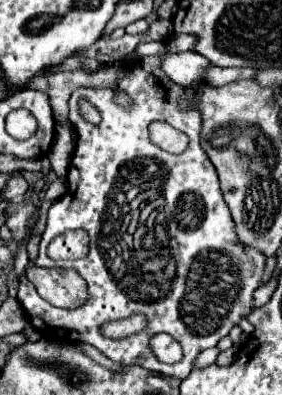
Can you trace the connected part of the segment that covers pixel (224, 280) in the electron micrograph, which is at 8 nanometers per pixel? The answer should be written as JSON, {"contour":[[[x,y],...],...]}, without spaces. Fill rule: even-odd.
{"contour":[[[173,34],[165,42],[165,52],[145,56],[141,60],[135,60],[133,66],[125,62],[125,74],[117,80],[117,88],[129,92],[135,100],[135,106],[125,110],[113,102],[113,88],[77,88],[69,98],[69,110],[71,110],[71,126],[77,136],[75,152],[73,152],[73,164],[69,170],[69,182],[67,192],[51,206],[45,232],[41,236],[39,254],[33,260],[35,266],[41,268],[73,268],[77,270],[83,280],[89,284],[89,300],[73,310],[55,308],[49,302],[41,300],[39,294],[31,294],[31,282],[27,280],[25,272],[19,278],[19,294],[17,300],[21,302],[23,310],[29,314],[29,322],[47,338],[57,340],[63,344],[69,342],[89,342],[95,348],[99,348],[105,356],[111,360],[131,362],[141,358],[141,366],[147,370],[159,372],[166,376],[185,378],[193,370],[195,356],[205,350],[213,348],[221,338],[229,334],[233,326],[237,326],[243,318],[247,318],[253,310],[253,292],[259,288],[265,272],[265,254],[259,250],[253,250],[251,246],[245,246],[239,242],[233,218],[229,218],[229,208],[223,202],[223,194],[219,188],[219,178],[215,172],[215,166],[209,162],[209,156],[199,146],[199,132],[201,132],[201,112],[195,106],[193,100],[185,98],[185,88],[171,82],[167,74],[161,70],[161,62],[169,54],[181,54],[187,50],[193,50],[197,46],[197,36],[193,34]],[[81,96],[87,96],[99,110],[101,110],[101,124],[93,126],[81,120],[77,100]],[[153,120],[165,120],[173,128],[189,134],[189,146],[181,154],[171,154],[161,150],[149,140],[147,126]],[[83,228],[91,236],[91,252],[81,260],[61,260],[55,262],[47,258],[47,244],[67,232]],[[165,234],[171,236],[175,242],[177,238],[177,254],[165,254]],[[133,312],[141,312],[149,318],[149,330],[123,338],[123,340],[109,340],[101,336],[99,326],[107,320],[125,318]],[[165,332],[171,334],[183,348],[183,358],[177,364],[163,364],[153,358],[153,352],[149,350],[149,336]]]}

